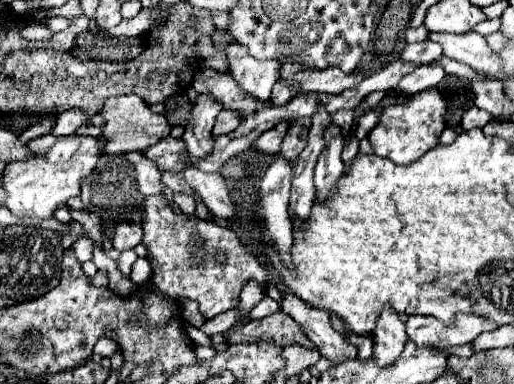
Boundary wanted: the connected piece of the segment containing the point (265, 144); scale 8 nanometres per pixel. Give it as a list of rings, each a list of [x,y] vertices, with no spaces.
[[[276,124],[274,128],[266,130],[260,138],[256,138],[256,140],[252,142],[252,148],[262,150],[262,152],[266,152],[266,154],[278,154],[278,150],[280,150],[280,140],[282,140],[282,138],[284,138],[284,136],[282,136],[282,124]]]

